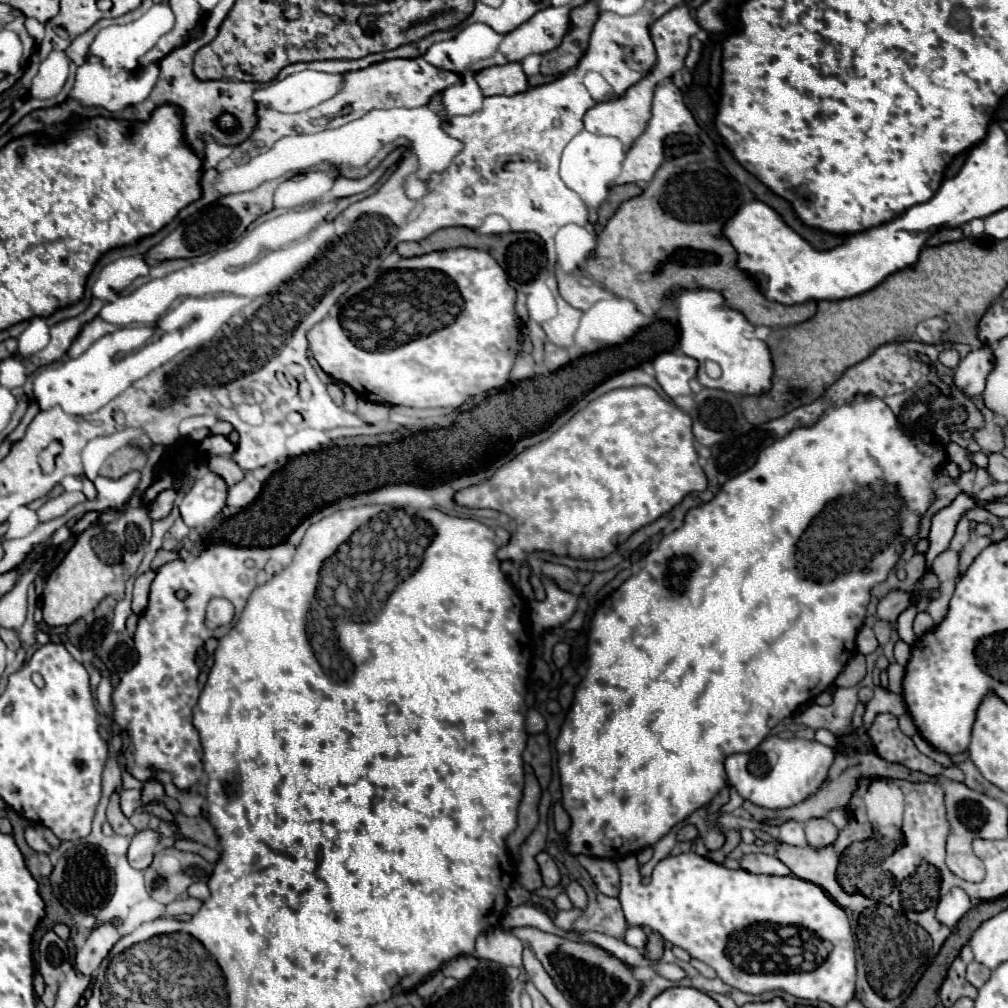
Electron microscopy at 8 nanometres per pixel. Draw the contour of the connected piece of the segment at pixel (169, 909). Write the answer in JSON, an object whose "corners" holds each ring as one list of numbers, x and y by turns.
{"corners":[[196,898,176,900,176,902,172,902,172,904,168,904,168,906,166,906,164,916,174,918,174,916,180,916,180,914,196,914,200,906,202,906,202,902,200,902,200,900,196,900]]}

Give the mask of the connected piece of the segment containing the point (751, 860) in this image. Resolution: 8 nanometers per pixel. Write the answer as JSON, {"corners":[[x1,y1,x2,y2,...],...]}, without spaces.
{"corners":[[746,854,740,858,740,864,744,870,752,874,764,874,764,876,790,876,792,874,788,866,784,866,778,858,766,856,766,854]]}

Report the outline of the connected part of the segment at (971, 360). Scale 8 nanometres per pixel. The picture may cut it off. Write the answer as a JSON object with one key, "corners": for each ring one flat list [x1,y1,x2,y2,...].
{"corners":[[984,344,982,348,972,350,964,360,960,360,956,368,956,384,970,396,978,396,984,392,984,384,988,374,994,368,992,346]]}

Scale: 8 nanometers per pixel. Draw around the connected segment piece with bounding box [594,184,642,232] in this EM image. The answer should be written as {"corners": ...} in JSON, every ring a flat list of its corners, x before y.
{"corners":[[624,184,624,186,614,186,610,188,610,194,606,198,606,202,598,208,598,222,594,224,594,230,596,232,602,232,606,222,610,220,610,216,618,210,618,206,634,196,640,196,642,190,636,186,636,184]]}

